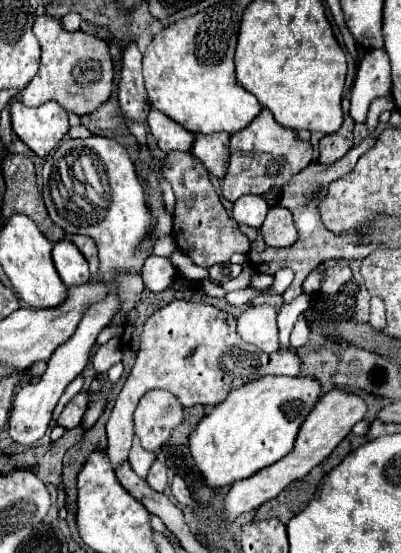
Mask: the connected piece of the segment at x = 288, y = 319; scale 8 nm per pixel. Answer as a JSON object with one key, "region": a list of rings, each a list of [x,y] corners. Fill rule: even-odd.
{"region":[[[300,295],[296,297],[292,303],[282,305],[282,309],[278,311],[278,329],[280,329],[280,347],[288,347],[288,339],[290,339],[290,331],[296,323],[296,319],[308,309],[310,303],[310,295]]]}

